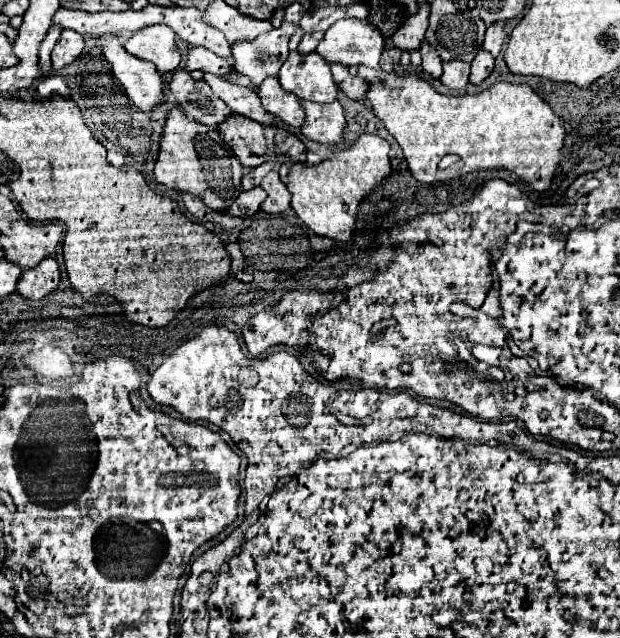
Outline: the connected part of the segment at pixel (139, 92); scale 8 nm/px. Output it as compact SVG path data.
M113 34L97 36L95 42L103 48L103 56L111 64L113 76L121 82L129 100L139 110L151 112L155 104L163 102L163 80L151 62L129 54Z

